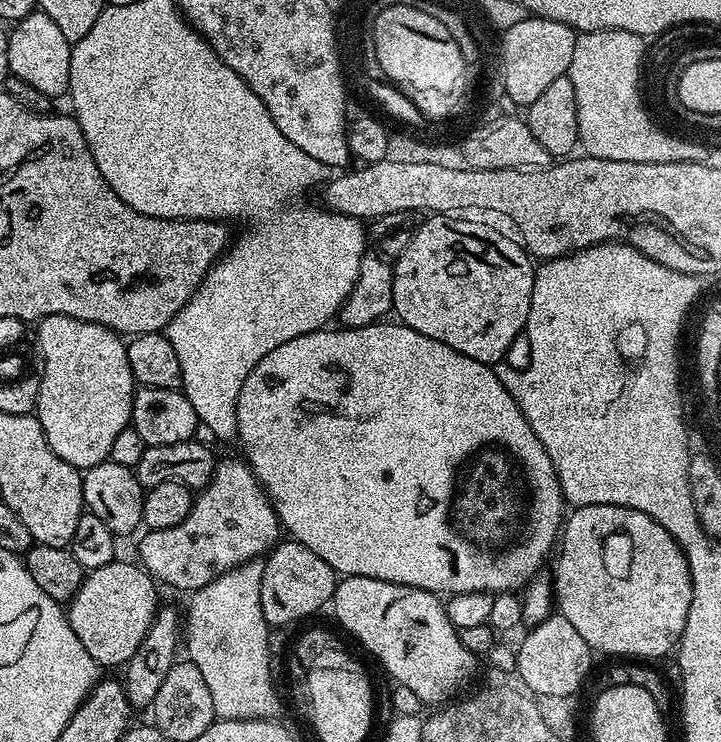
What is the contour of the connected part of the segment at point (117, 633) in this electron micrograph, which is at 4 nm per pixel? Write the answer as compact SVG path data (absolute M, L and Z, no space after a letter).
M117 558L111 564L91 569L85 575L79 590L66 604L66 615L78 642L86 646L86 654L101 666L127 665L128 659L142 646L146 630L156 617L157 581L153 580L139 563L127 564Z

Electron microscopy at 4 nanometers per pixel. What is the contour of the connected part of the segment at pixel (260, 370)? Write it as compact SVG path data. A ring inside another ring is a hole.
M388 323L371 324L365 328L341 327L339 329L340 332L321 330L310 334L302 334L302 338L290 338L290 342L282 342L282 346L278 346L278 350L270 350L270 354L266 354L266 358L262 358L262 362L258 362L258 366L254 366L254 370L250 370L250 378L246 378L246 382L242 382L242 390L236 399L236 436L238 440L244 443L243 459L248 461L248 465L252 467L252 473L256 475L257 482L262 485L264 491L268 494L269 500L272 501L272 508L276 511L276 517L280 519L281 529L291 539L298 541L302 546L306 546L306 550L314 550L314 554L318 554L318 558L322 558L322 562L329 564L341 577L365 576L366 578L378 578L386 582L405 584L411 588L421 588L427 592L447 594L448 596L457 596L467 592L499 594L523 589L524 585L545 567L544 559L547 558L548 551L551 548L553 551L566 519L566 501L560 489L560 480L556 476L550 454L546 454L542 442L538 442L538 434L534 434L534 430L530 430L530 422L526 422L519 404L514 402L514 398L510 398L506 386L502 386L502 382L498 382L495 371L489 365L478 362L474 358L470 358L434 338L426 338L426 334L418 334L418 330L408 328L402 323Z

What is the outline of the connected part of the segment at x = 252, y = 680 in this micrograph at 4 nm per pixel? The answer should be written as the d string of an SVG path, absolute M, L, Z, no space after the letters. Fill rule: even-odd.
M257 558L255 560L247 560L245 564L240 564L234 570L230 570L226 574L219 576L214 582L210 582L204 588L191 593L190 600L192 605L188 608L188 616L186 612L186 648L188 644L187 659L194 665L198 666L198 670L202 673L202 679L205 680L206 686L210 690L210 698L214 698L214 710L217 717L222 720L276 720L280 712L280 696L276 693L277 685L270 676L270 660L267 650L267 636L270 629L266 618L262 614L262 574L264 573L264 560Z

